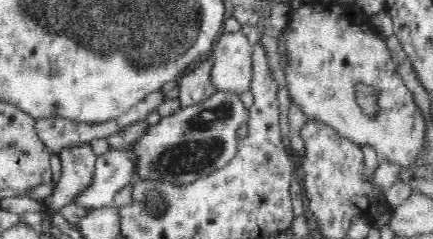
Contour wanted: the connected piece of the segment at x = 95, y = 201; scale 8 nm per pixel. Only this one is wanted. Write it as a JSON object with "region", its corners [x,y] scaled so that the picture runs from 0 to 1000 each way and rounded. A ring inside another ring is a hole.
{"region":[[[252,623],[226,653],[215,774],[176,841],[201,870],[259,858],[261,820],[293,787],[319,732],[323,657],[314,632]]]}

